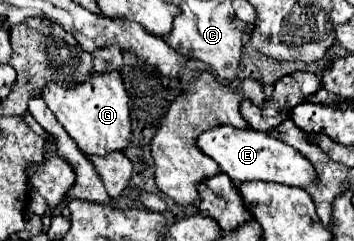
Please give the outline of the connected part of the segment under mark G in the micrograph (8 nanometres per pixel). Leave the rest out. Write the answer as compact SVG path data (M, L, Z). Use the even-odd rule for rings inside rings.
M118 71L94 73L90 81L78 83L74 87L64 87L58 83L48 83L42 89L42 99L54 113L58 123L76 141L78 149L88 155L106 155L110 151L122 151L130 143L130 107L128 93L124 89Z

